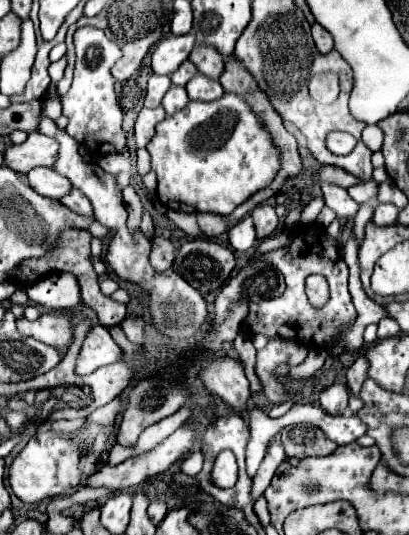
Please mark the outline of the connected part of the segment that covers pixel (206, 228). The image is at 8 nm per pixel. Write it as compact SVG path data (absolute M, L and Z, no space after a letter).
M199 213L199 215L197 215L197 223L199 223L201 231L203 231L205 235L209 235L209 237L217 237L217 235L221 235L221 233L227 231L227 223L225 223L221 217L217 217L217 215Z

